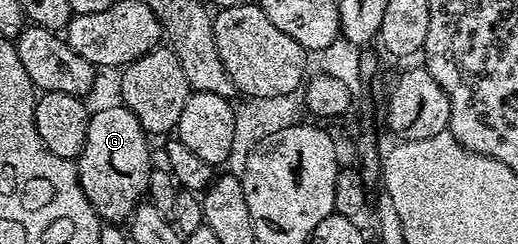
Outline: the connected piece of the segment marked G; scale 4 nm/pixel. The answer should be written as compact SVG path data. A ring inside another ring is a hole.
M115 104L91 113L88 136L84 136L84 148L76 161L80 188L103 223L125 223L143 201L152 169L149 141L146 129L127 106Z

